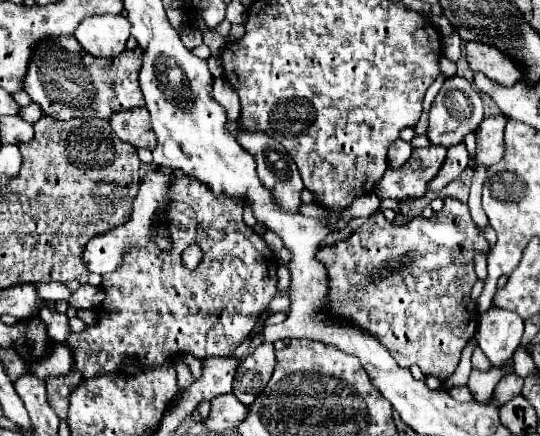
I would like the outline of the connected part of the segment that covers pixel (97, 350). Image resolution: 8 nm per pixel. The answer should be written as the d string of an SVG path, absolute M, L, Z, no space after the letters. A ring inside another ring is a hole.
M182 176L172 180L172 202L168 202L168 214L164 214L172 238L172 250L156 250L156 246L136 248L124 252L124 266L106 274L102 280L104 300L96 310L94 326L78 334L68 334L68 348L74 356L74 366L66 376L48 376L46 394L48 404L60 420L68 414L68 394L86 378L98 374L116 372L126 356L134 356L140 366L160 366L172 358L176 352L188 352L200 360L206 356L230 356L252 332L258 316L268 308L270 300L276 296L276 258L272 258L270 248L264 238L242 222L242 204L236 200L214 196L208 186L194 178ZM198 244L204 258L196 270L188 270L180 262L180 254L186 246Z

